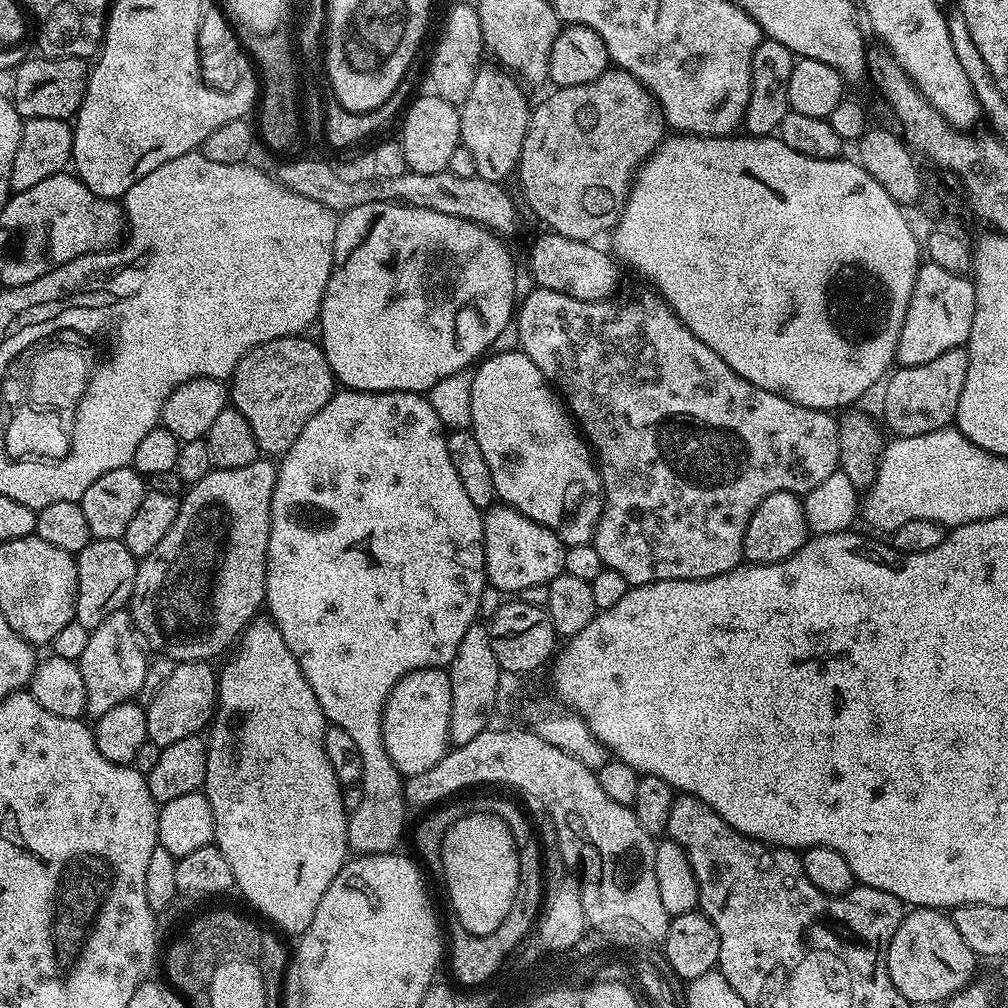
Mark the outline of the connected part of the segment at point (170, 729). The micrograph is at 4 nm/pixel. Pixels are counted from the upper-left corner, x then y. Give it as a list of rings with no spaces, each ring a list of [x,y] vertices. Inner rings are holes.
[[[186,660],[173,667],[176,669],[161,682],[160,689],[152,696],[152,701],[146,704],[146,730],[149,741],[156,743],[162,749],[179,742],[181,738],[199,736],[211,725],[218,695],[218,672],[215,667],[212,669],[212,666],[206,660]]]

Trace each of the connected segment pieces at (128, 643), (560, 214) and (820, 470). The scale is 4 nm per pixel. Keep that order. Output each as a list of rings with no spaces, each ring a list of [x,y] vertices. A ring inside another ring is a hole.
[[[128,610],[110,614],[106,622],[89,631],[86,650],[82,650],[78,661],[82,670],[82,682],[86,682],[89,717],[98,718],[114,706],[127,704],[143,690],[148,680],[148,656],[143,647],[145,645],[132,623],[131,611]]]
[[[609,67],[594,82],[552,90],[537,108],[535,105],[531,109],[518,165],[520,192],[545,229],[571,240],[595,241],[595,236],[615,229],[632,193],[638,169],[659,148],[665,136],[664,114],[651,92],[629,72]]]
[[[536,286],[519,301],[514,312],[514,327],[519,351],[524,352],[542,370],[548,383],[562,397],[569,413],[574,417],[583,437],[594,449],[600,469],[600,481],[604,484],[604,513],[596,524],[594,543],[598,558],[605,568],[618,570],[630,586],[657,584],[663,580],[705,580],[718,574],[726,574],[739,568],[744,560],[744,539],[746,526],[762,498],[770,494],[794,492],[806,494],[818,486],[818,482],[830,478],[840,466],[840,425],[831,411],[822,408],[798,406],[778,394],[756,388],[746,378],[734,374],[706,342],[702,342],[674,314],[664,297],[647,290],[637,300],[583,300],[567,296],[554,290]]]

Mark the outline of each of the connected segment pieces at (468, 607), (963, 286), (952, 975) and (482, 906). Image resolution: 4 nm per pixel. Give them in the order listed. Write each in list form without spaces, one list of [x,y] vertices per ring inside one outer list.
[[[336,390],[333,391],[330,402],[326,402],[326,406],[322,406],[322,410],[318,410],[318,414],[314,414],[314,418],[310,418],[310,422],[306,422],[306,426],[302,426],[302,434],[298,434],[294,446],[290,446],[290,450],[285,452],[278,460],[276,489],[272,499],[272,529],[270,530],[268,573],[266,574],[266,594],[264,595],[266,612],[272,623],[278,626],[282,638],[286,638],[286,646],[290,646],[290,650],[302,670],[302,674],[306,674],[306,682],[310,682],[310,690],[314,690],[314,698],[318,698],[318,706],[322,706],[325,721],[329,725],[346,730],[346,734],[350,734],[350,738],[354,738],[354,743],[358,745],[358,750],[362,753],[362,774],[360,775],[359,785],[360,801],[358,802],[358,810],[351,812],[348,817],[348,847],[356,854],[377,856],[383,852],[393,851],[397,847],[395,844],[399,842],[400,835],[404,832],[404,808],[406,809],[404,798],[405,777],[401,776],[398,766],[394,766],[390,754],[386,754],[386,746],[382,738],[384,704],[390,698],[396,683],[408,672],[422,670],[423,668],[447,669],[448,665],[452,663],[454,654],[458,654],[458,645],[462,643],[466,630],[470,630],[470,626],[477,623],[479,616],[476,615],[479,614],[480,603],[484,600],[484,588],[486,589],[486,573],[484,571],[484,516],[482,515],[482,509],[474,506],[474,502],[470,502],[470,498],[458,478],[458,470],[454,470],[454,462],[450,462],[450,450],[446,450],[447,441],[448,437],[444,423],[438,418],[438,414],[434,414],[434,406],[430,406],[427,395],[418,392],[354,392],[351,390]]]
[[[921,263],[896,347],[896,360],[905,368],[922,366],[934,362],[934,358],[946,354],[946,350],[967,345],[975,309],[976,286],[967,275],[950,274],[950,270],[942,270],[942,266]]]
[[[916,908],[909,911],[898,926],[898,930],[894,930],[894,938],[888,947],[890,978],[896,989],[913,1005],[936,1004],[939,1000],[947,1001],[954,991],[960,990],[973,979],[971,976],[976,964],[978,958],[972,953],[970,946],[966,946],[962,934],[958,934],[951,915],[935,908]]]
[[[483,810],[458,818],[448,827],[440,844],[439,867],[444,868],[444,880],[448,883],[447,903],[450,908],[460,909],[464,924],[474,932],[495,928],[507,911],[509,900],[514,899],[519,882],[518,849],[506,822]]]

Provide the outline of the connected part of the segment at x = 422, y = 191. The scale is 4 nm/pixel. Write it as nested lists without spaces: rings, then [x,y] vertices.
[[[288,160],[277,172],[275,179],[283,188],[289,188],[302,198],[310,198],[333,214],[343,214],[359,204],[370,204],[373,200],[387,200],[406,204],[410,208],[425,208],[438,214],[450,214],[487,228],[500,238],[507,238],[516,228],[516,204],[508,197],[503,183],[486,182],[481,176],[458,178],[450,171],[434,174],[418,174],[407,171],[402,178],[390,178],[372,183],[351,184],[335,174],[333,165],[324,160]]]

